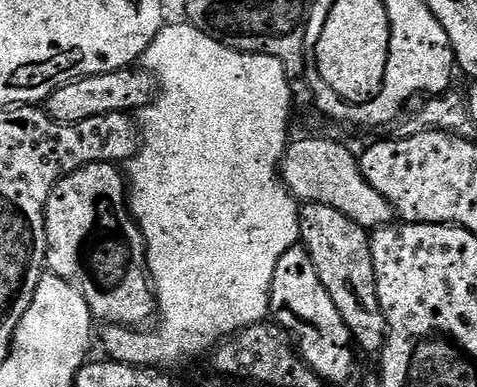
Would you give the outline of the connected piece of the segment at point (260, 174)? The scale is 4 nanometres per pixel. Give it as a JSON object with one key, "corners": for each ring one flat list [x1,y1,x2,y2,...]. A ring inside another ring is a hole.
{"corners":[[189,23,183,25,164,24,163,28,153,39,153,43,149,43,149,47,143,52,141,58,142,68,146,69,155,79,157,92,154,98,147,105,142,106,137,113,137,124,141,134,141,144,139,150,135,152,134,157,125,165,125,180,127,183,127,203,131,211,131,217,139,225,139,230,143,232,143,242,147,244,147,271,149,280,153,286,155,300,157,302,157,322,159,326,156,329,148,328,144,331,139,327,128,327,125,325,107,325,103,333,103,349,108,358,113,361,120,361,126,365,137,365,140,367,171,367,167,365,179,365,182,361,191,361,194,357,199,357,202,353,210,354,220,343,233,336,234,333,240,333,243,329,248,329,250,325,260,324,270,314,271,311,271,284,273,283,273,271,277,271,277,259,281,259,281,255,285,255,285,251,289,251,295,245,300,244,299,240,299,206,300,202,285,187,281,176,281,166,283,163,283,152,287,150,289,144,289,136,287,137,287,124,291,121,291,109,293,110,293,98,291,96,291,80,287,77,285,67,277,59,273,59,269,55,261,55,260,53,243,53,239,49,233,49,230,45,224,43,218,36,201,31,197,27,193,27]]}

